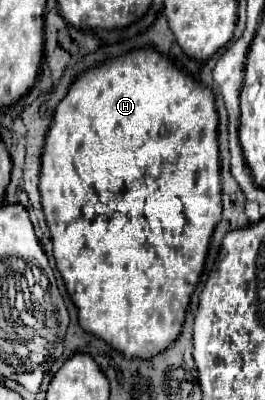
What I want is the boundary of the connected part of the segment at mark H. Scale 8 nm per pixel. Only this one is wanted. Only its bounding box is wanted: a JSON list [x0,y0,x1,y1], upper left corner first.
[39,49,221,359]

